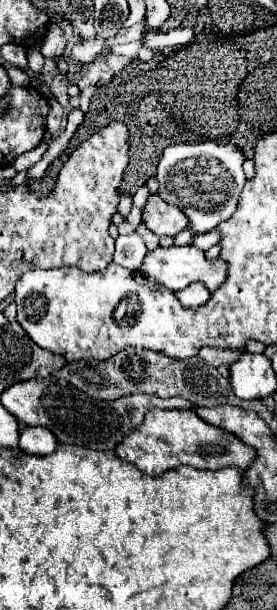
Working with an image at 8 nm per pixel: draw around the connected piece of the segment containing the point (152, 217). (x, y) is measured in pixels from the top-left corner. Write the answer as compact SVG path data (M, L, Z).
M151 194L143 208L143 222L157 236L175 236L181 232L189 220L173 204L167 204L159 194Z

